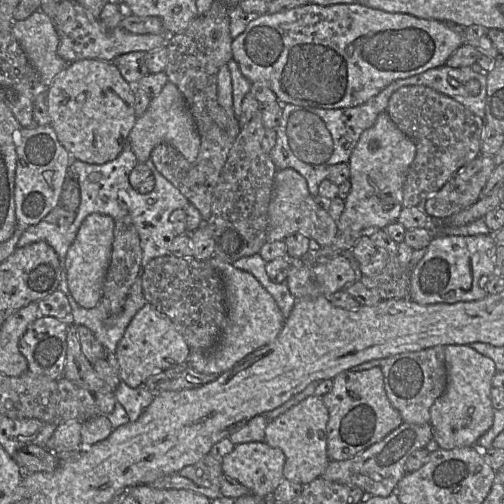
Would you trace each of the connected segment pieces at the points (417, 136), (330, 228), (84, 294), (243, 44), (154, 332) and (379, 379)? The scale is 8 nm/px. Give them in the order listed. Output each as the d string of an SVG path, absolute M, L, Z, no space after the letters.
M421 85L397 90L390 97L387 112L416 145L416 155L403 186L403 206L423 209L430 193L441 189L459 168L481 154L481 136L486 122L453 98Z
M289 168L276 172L268 208L266 241L283 241L291 234L300 233L324 247L333 243L338 231L337 223L327 210L316 203L309 192L307 181L301 174Z
M89 214L81 223L65 256L62 271L65 272L70 293L75 301L84 308L94 308L101 300L103 284L111 258L114 225L115 220L108 215Z
M308 3L283 12L258 16L232 40L231 48L233 60L244 77L251 83L266 85L280 103L340 109L368 102L396 80L445 65L448 58L464 44L463 28L410 14L386 12L358 3L329 6Z
M146 303L131 319L115 354L121 381L134 388L142 385L154 373L187 362L190 348L171 320Z
M381 367L362 371L346 370L332 380L332 390L322 397L329 411L327 454L330 461L347 460L360 454L404 422L386 394Z

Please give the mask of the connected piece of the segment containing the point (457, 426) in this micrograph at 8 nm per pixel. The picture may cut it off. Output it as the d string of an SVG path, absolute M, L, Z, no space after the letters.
M444 345L447 384L443 394L430 408L430 426L433 439L440 448L475 446L494 423L494 407L491 402L493 378L498 371L494 361L469 345Z

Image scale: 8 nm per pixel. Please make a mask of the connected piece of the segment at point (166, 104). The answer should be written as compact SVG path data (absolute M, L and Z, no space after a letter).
M168 82L158 95L151 98L147 110L136 119L129 133L128 143L139 163L145 163L149 160L151 151L160 143L172 145L188 162L196 162L201 139L184 97L174 84Z

